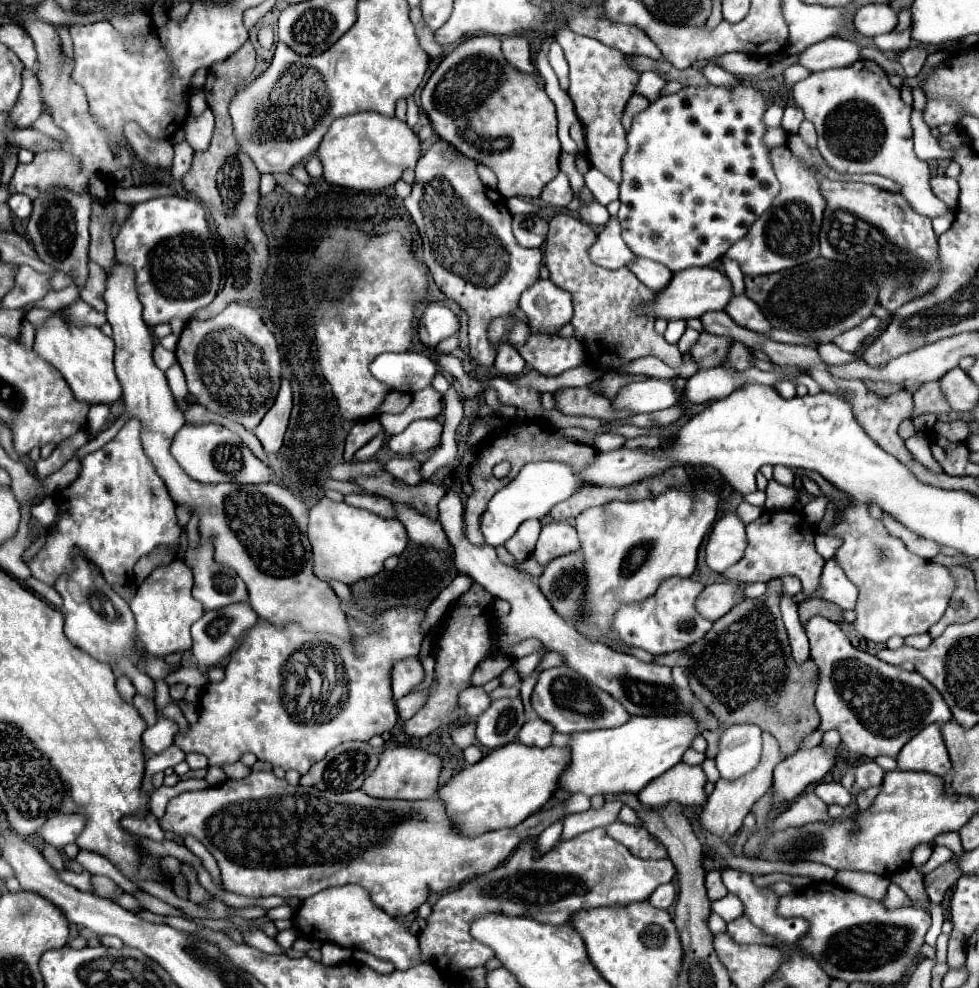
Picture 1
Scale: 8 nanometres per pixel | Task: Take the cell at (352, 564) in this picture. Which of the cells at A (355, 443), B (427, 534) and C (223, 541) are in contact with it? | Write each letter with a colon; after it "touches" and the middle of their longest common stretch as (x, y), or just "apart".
A: apart
B: touches (404, 528)
C: touches (311, 549)

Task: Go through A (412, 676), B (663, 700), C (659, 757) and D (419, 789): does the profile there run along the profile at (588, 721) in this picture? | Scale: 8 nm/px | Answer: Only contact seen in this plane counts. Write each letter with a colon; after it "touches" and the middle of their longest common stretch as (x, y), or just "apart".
A: apart
B: touches (599, 688)
C: touches (599, 729)
D: apart

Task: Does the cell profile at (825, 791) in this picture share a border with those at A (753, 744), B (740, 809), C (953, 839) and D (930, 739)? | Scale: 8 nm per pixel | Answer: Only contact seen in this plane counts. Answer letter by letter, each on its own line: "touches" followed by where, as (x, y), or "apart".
A: apart
B: apart
C: apart
D: apart

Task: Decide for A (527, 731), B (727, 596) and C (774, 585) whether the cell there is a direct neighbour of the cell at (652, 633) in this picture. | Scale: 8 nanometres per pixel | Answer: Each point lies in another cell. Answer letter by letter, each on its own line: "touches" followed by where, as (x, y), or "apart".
A: apart
B: touches (697, 610)
C: touches (688, 645)

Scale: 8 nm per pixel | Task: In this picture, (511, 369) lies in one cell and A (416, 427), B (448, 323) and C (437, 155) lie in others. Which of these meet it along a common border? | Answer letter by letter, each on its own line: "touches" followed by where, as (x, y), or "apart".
A: apart
B: apart
C: touches (495, 356)

